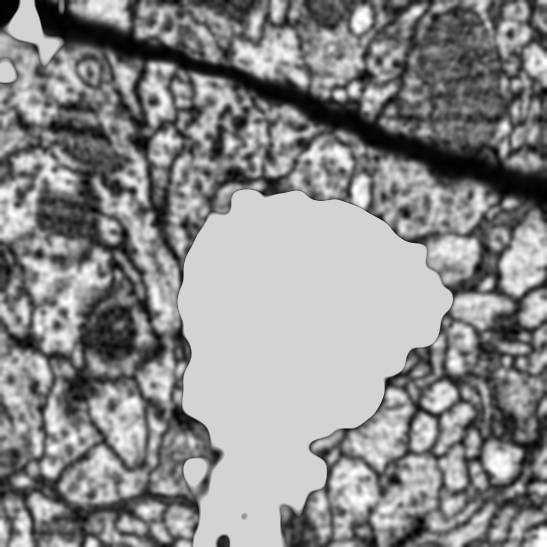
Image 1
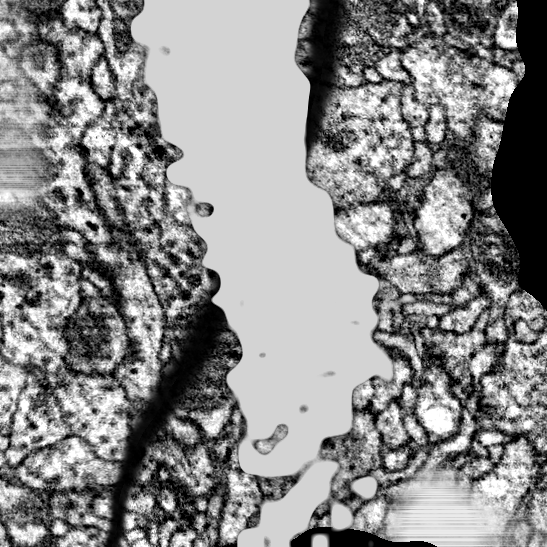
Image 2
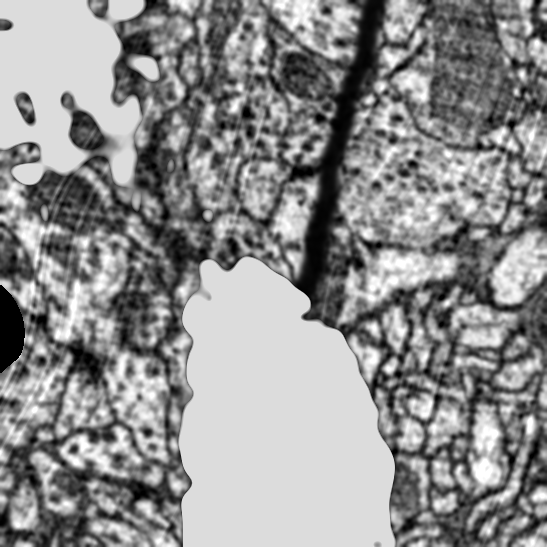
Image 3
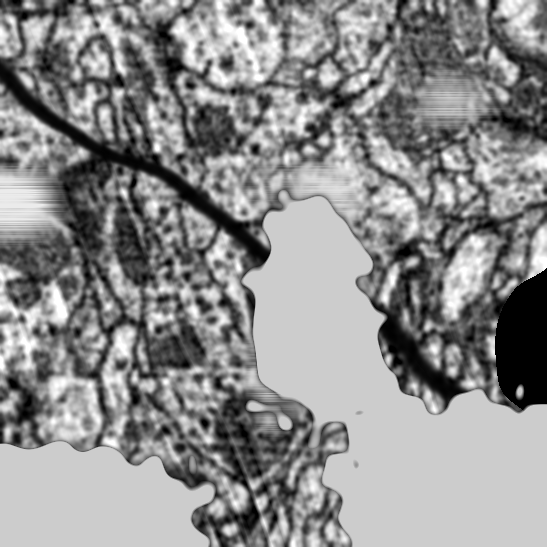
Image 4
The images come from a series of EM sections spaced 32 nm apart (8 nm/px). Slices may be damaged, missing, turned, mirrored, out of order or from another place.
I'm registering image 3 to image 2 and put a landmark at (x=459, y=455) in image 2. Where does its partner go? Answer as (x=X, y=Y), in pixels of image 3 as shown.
(x=502, y=507)

